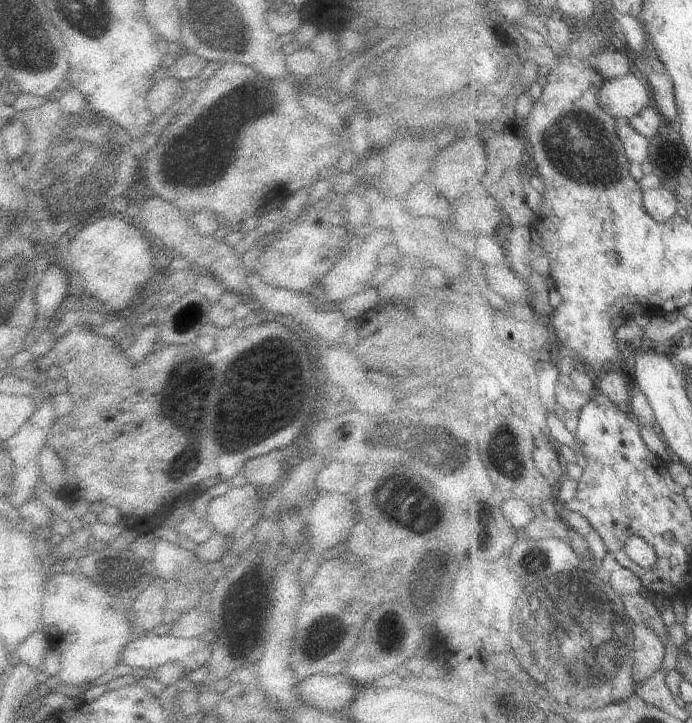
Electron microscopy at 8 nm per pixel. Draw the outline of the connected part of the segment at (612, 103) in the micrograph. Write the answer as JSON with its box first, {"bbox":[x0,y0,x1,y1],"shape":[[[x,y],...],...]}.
{"bbox":[600,71,654,119],"shape":[[[638,71],[605,82],[600,104],[616,118],[631,119],[648,105],[654,104],[654,92]]]}

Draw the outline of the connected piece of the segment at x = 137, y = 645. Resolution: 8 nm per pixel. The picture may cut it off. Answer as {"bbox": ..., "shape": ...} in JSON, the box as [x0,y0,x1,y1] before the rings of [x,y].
{"bbox":[120,632,213,672],"shape":[[[154,632],[130,641],[122,651],[120,664],[134,668],[158,668],[167,662],[181,662],[185,672],[196,672],[207,664],[213,645],[203,637],[176,637]]]}

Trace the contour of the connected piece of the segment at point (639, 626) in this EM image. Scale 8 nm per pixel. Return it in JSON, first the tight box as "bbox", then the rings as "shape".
{"bbox":[634,622,667,687],"shape":[[[635,622],[634,632],[637,647],[634,680],[638,687],[664,669],[667,644],[647,623]]]}

